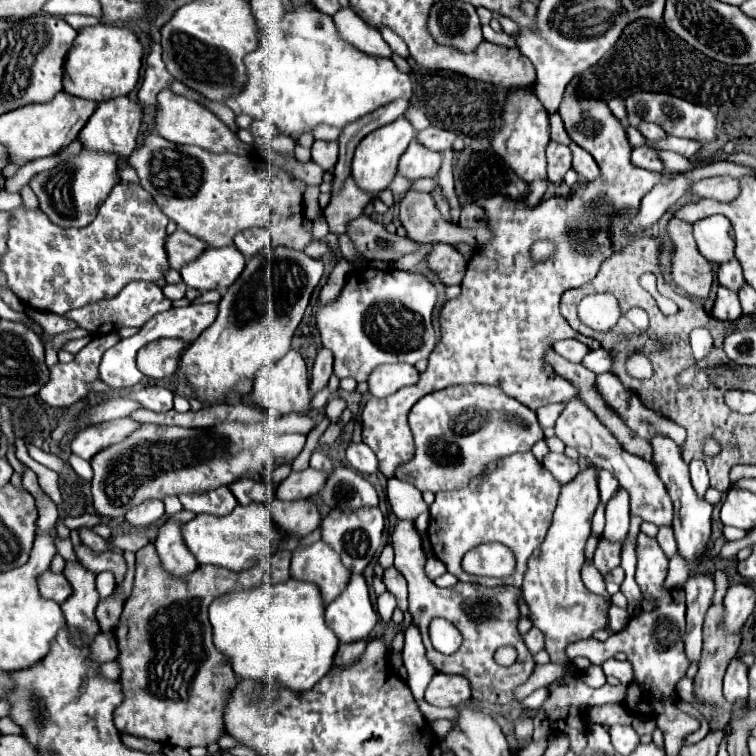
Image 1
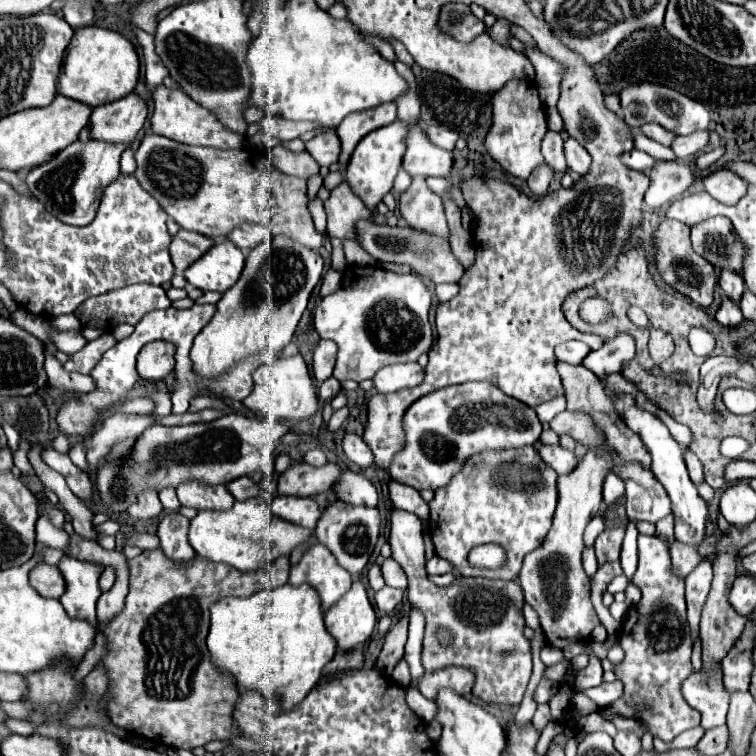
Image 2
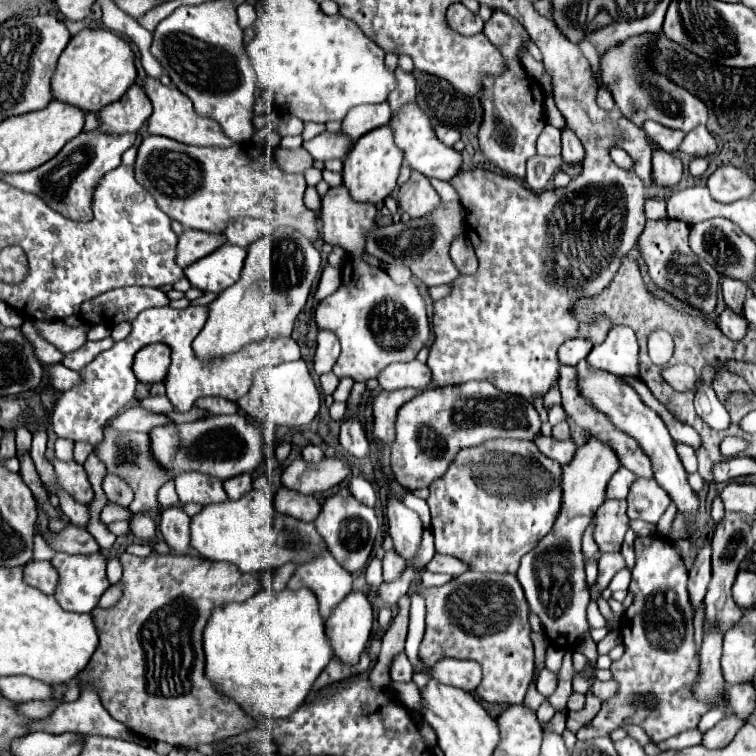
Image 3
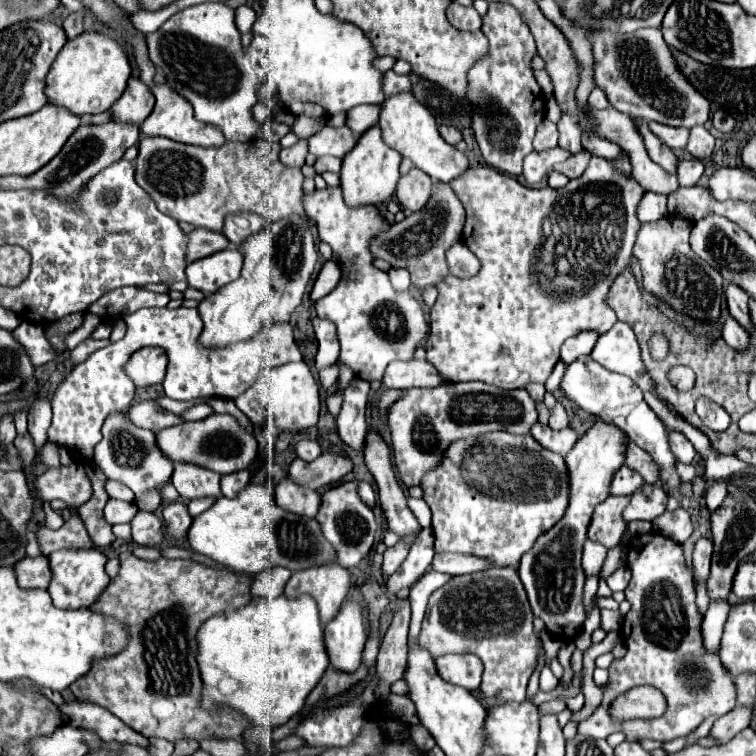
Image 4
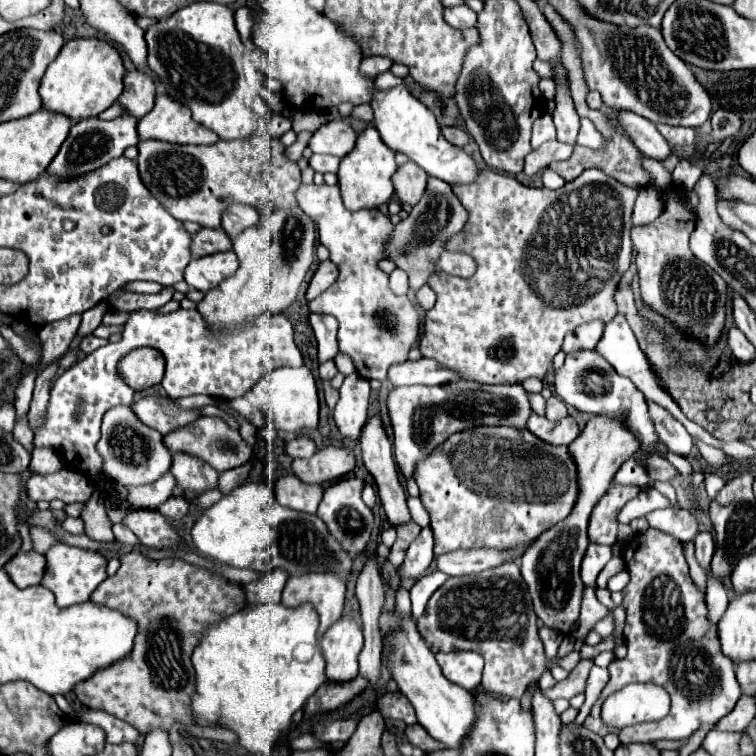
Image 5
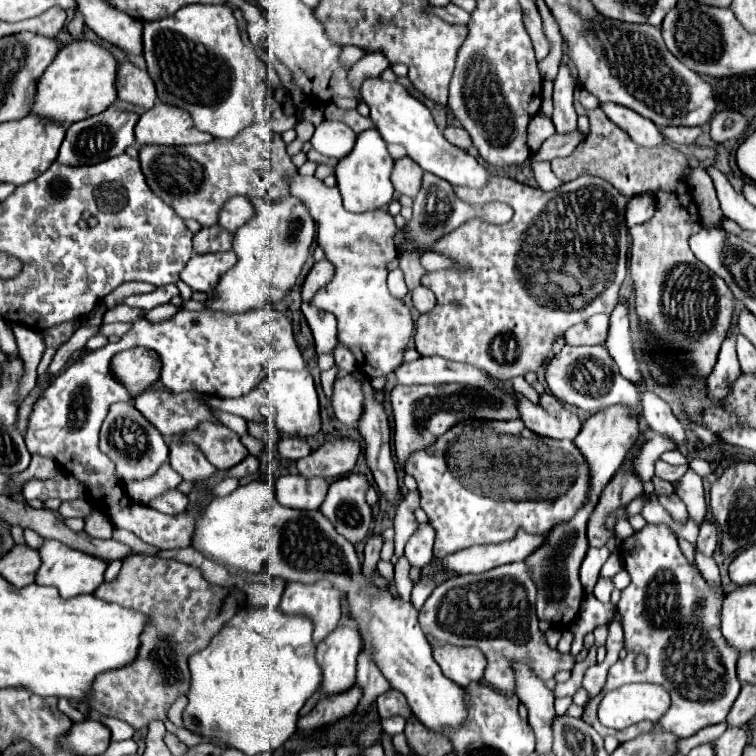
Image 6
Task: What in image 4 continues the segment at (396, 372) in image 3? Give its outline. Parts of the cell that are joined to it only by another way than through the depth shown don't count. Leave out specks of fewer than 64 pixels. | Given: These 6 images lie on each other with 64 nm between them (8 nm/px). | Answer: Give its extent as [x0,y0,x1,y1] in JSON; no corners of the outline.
[382,360,444,388]

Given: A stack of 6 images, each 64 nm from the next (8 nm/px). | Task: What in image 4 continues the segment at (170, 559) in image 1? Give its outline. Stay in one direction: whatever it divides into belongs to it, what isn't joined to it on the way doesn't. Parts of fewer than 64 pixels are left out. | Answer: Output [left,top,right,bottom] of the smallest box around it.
[162,500,192,538]

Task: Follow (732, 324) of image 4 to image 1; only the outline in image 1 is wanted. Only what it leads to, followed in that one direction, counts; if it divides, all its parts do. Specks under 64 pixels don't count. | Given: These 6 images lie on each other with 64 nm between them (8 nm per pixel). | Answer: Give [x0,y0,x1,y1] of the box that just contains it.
[712,286,742,320]

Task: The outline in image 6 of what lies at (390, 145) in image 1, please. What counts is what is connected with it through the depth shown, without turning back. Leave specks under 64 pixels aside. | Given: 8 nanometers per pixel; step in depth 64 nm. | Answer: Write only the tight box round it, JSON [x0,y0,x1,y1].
[336,130,394,214]

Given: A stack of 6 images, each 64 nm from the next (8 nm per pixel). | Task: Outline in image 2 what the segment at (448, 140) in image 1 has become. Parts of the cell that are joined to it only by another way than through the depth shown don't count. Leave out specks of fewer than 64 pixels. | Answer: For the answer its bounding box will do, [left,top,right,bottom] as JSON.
[426,126,458,150]

